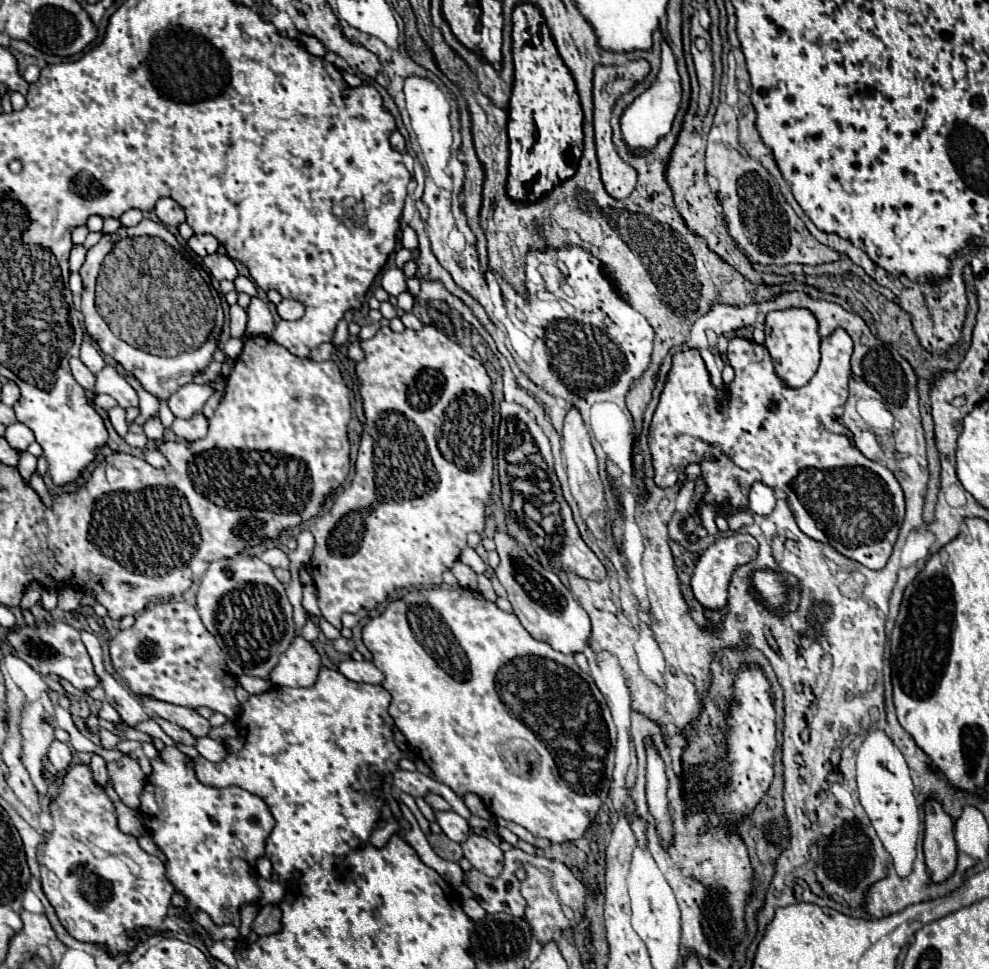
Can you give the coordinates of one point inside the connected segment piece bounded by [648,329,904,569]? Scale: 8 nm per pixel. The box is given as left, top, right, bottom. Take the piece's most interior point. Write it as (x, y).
(838, 496)

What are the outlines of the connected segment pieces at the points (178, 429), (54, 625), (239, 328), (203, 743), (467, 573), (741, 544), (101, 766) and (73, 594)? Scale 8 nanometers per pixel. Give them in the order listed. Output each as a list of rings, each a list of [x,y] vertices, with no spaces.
[[[202,413],[190,417],[190,419],[176,419],[170,427],[178,437],[186,439],[186,441],[196,441],[202,439],[208,431],[208,421]]]
[[[42,621],[38,625],[14,627],[6,635],[8,643],[14,649],[14,655],[28,663],[40,675],[58,675],[60,679],[70,681],[76,689],[94,689],[98,679],[94,675],[94,667],[90,655],[80,639],[80,633],[64,621]]]
[[[240,305],[230,307],[230,335],[232,337],[242,337],[244,329],[248,323],[248,315]]]
[[[200,737],[196,743],[196,749],[200,751],[202,757],[206,757],[208,761],[222,761],[226,757],[226,749],[222,743],[210,739],[210,737]]]
[[[456,561],[454,567],[452,567],[452,573],[454,573],[454,577],[458,579],[458,583],[460,583],[462,587],[466,587],[466,589],[476,589],[476,573],[474,573],[468,565]]]
[[[734,533],[728,535],[724,539],[716,539],[702,555],[700,561],[696,565],[694,577],[692,577],[692,589],[696,599],[708,607],[708,609],[716,609],[716,607],[724,607],[726,605],[726,597],[728,597],[728,585],[730,579],[734,575],[734,571],[740,565],[746,565],[750,561],[754,561],[758,555],[758,541],[752,535],[746,533]]]
[[[92,755],[90,769],[92,769],[92,777],[94,777],[94,781],[96,781],[102,789],[106,789],[108,773],[106,773],[106,763],[104,763],[104,759],[102,759],[102,757],[98,757],[98,755]]]
[[[63,587],[58,595],[58,607],[65,612],[76,610],[79,607],[83,597],[83,592],[80,589],[72,587]]]

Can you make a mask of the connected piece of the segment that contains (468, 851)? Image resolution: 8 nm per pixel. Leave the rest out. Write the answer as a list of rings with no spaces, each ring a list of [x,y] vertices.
[[[470,833],[466,841],[460,843],[464,857],[488,877],[498,877],[504,867],[502,849],[484,833]]]

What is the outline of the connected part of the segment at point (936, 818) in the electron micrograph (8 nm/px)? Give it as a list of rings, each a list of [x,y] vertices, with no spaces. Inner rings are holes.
[[[926,803],[926,835],[924,835],[924,855],[930,879],[934,883],[944,883],[956,869],[956,841],[954,841],[954,823],[944,813],[940,803]]]

